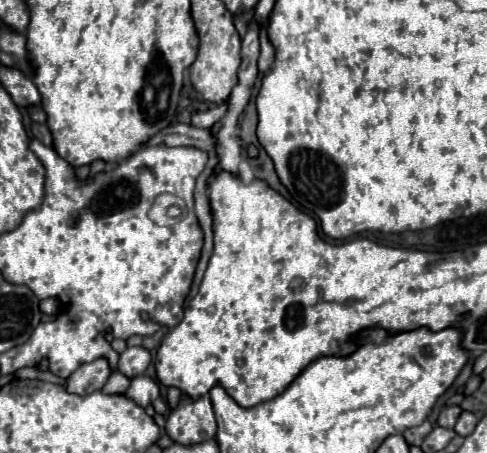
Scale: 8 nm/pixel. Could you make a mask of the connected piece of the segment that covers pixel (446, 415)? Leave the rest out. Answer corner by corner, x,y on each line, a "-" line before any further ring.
448,406
448,408
444,408
444,410
440,412
440,416
438,416
438,424
444,426
444,428
454,428
460,412
462,412
460,406

